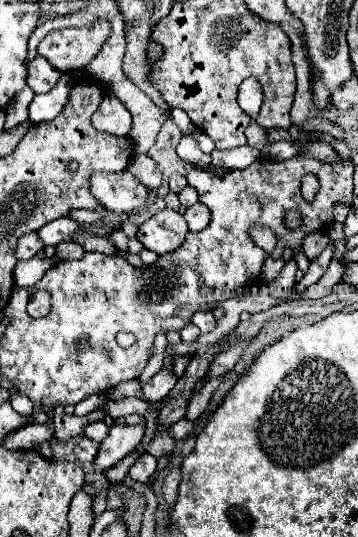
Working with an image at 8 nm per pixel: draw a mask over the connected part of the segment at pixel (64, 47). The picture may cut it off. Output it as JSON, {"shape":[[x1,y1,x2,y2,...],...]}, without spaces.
{"shape":[[98,19,92,27,66,27,48,33,38,43,38,53,62,73,78,71,84,69,96,57,96,53,100,53,108,37,110,23]]}

